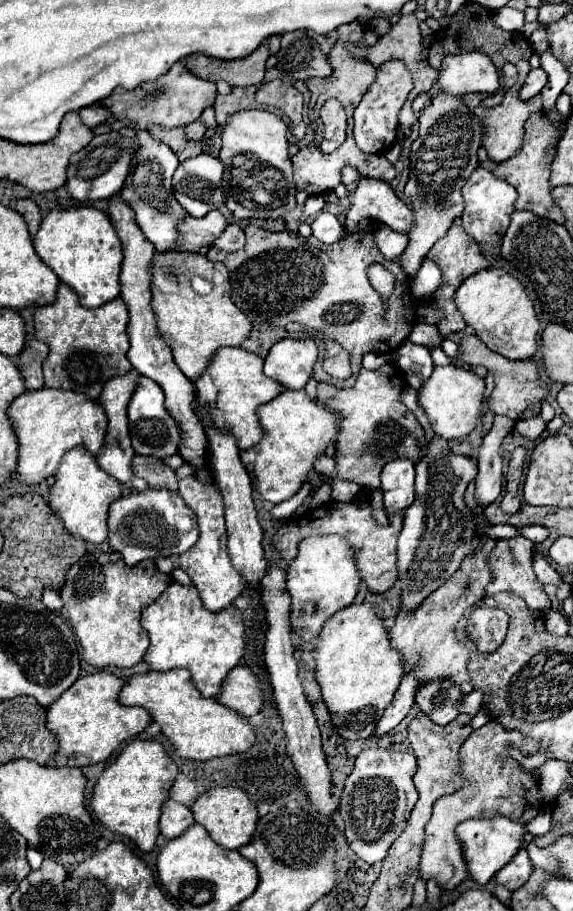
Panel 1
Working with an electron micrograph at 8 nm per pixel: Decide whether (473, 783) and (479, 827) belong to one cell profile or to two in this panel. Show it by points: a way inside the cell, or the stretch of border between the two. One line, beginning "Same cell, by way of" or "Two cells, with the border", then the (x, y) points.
Two cells, with the border (469, 877), (462, 843), (456, 834), (456, 828), (462, 822), (467, 821), (467, 819), (492, 817), (493, 815), (501, 814), (512, 820), (527, 824)

